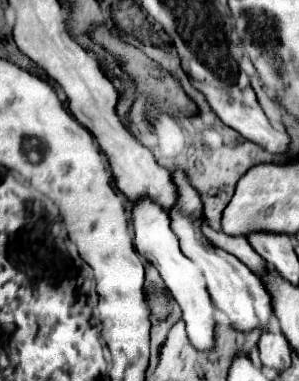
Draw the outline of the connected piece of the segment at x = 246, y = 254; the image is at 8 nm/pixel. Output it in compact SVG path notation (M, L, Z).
M202 217L202 221L200 221L200 229L202 229L202 233L206 235L206 239L210 239L210 243L214 243L214 247L220 247L220 249L232 253L232 255L238 257L242 263L246 263L246 267L250 267L250 271L254 271L254 273L260 275L262 271L268 269L266 259L262 259L262 255L258 255L258 253L250 247L250 243L248 243L246 237L230 237L230 235L226 235L226 233L222 233L222 231L214 231L214 229L208 225L206 217Z

